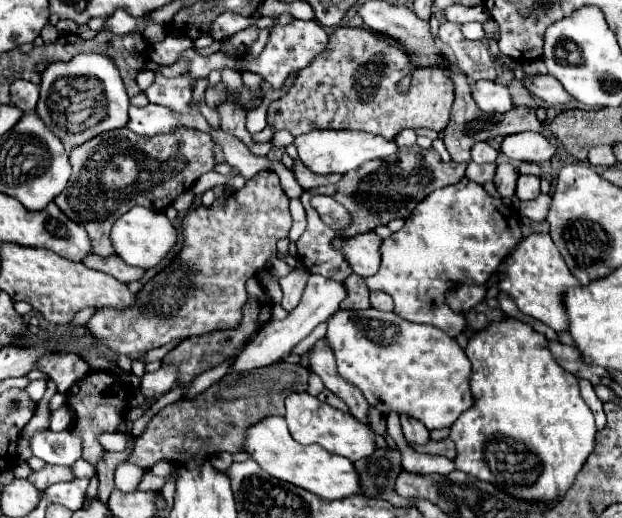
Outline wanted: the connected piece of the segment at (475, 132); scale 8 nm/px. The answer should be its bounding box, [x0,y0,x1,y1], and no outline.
[444,65,542,163]

